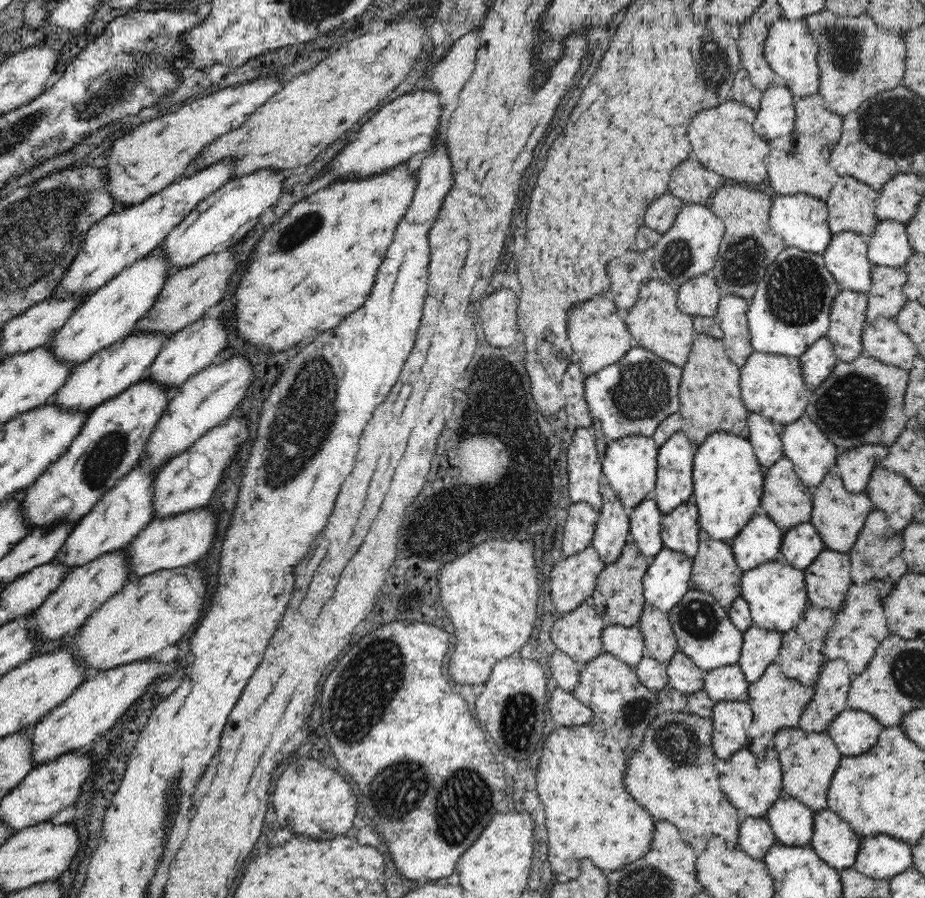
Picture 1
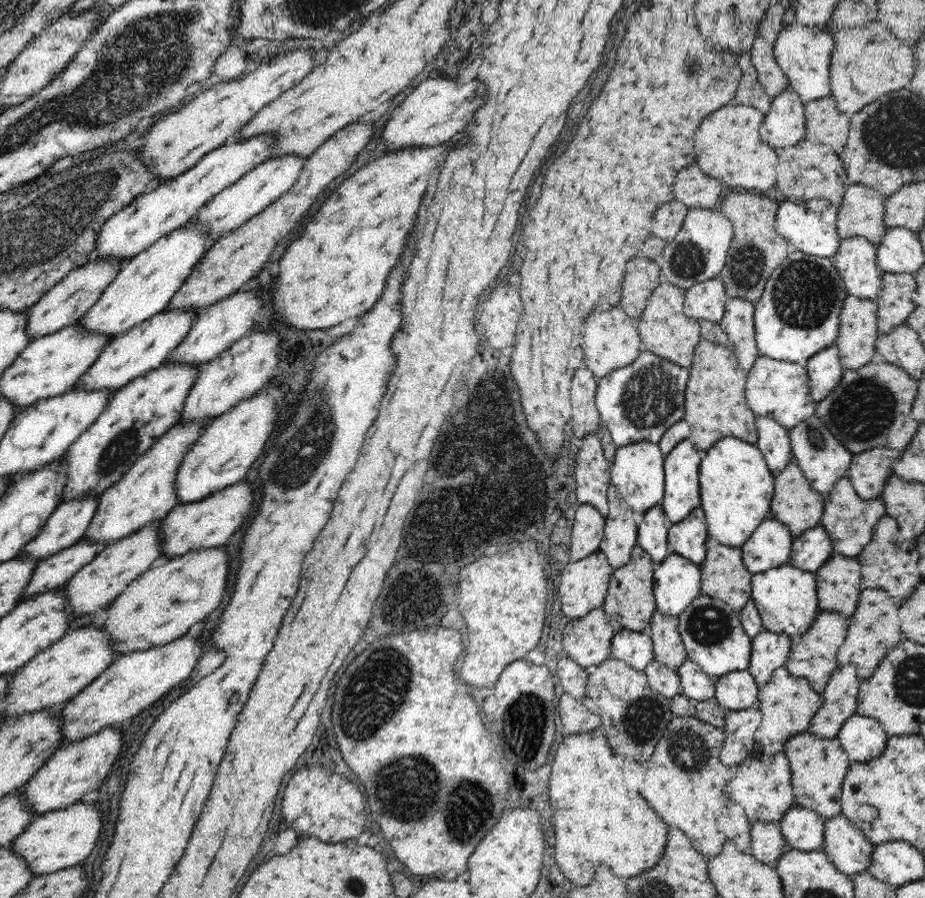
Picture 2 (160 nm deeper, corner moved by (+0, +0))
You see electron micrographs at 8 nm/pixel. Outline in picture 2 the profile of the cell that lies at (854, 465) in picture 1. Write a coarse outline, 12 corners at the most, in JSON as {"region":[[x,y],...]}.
{"region":[[900,451],[854,454],[848,477],[860,498],[880,498]]}

